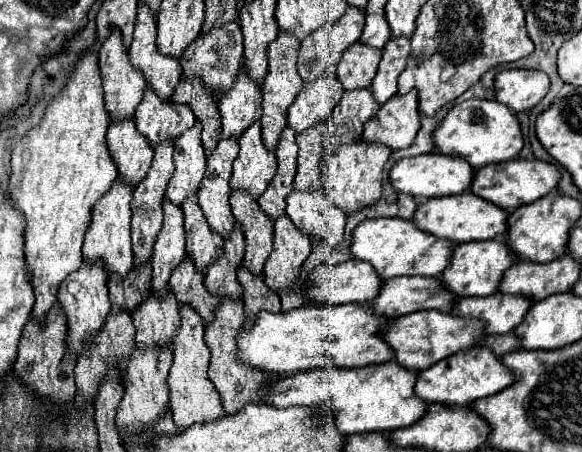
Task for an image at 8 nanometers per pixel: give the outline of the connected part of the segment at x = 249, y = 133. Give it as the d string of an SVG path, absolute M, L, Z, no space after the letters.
M254 122L240 136L240 154L234 160L234 172L230 186L248 190L254 198L258 198L272 176L276 174L276 154L264 148L262 142L262 126Z

